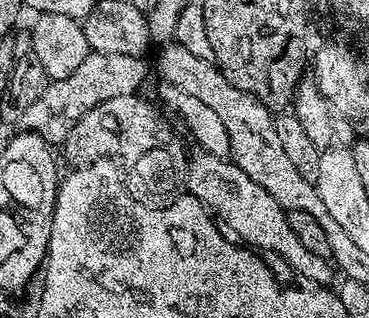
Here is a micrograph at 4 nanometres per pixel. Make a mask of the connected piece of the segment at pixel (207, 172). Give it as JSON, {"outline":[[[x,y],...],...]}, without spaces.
{"outline":[[[197,150],[195,154],[186,167],[186,191],[191,198],[207,207],[237,240],[243,241],[249,248],[277,255],[290,270],[297,271],[304,279],[309,279],[312,282],[309,284],[331,284],[328,282],[332,279],[332,271],[334,275],[333,264],[325,256],[310,253],[310,249],[303,247],[290,229],[284,208],[278,205],[278,201],[274,201],[274,197],[270,197],[270,193],[266,193],[266,189],[262,189],[262,185],[250,181],[250,177],[246,177],[246,173],[242,173],[242,169],[238,169],[227,158],[202,150]]]}

